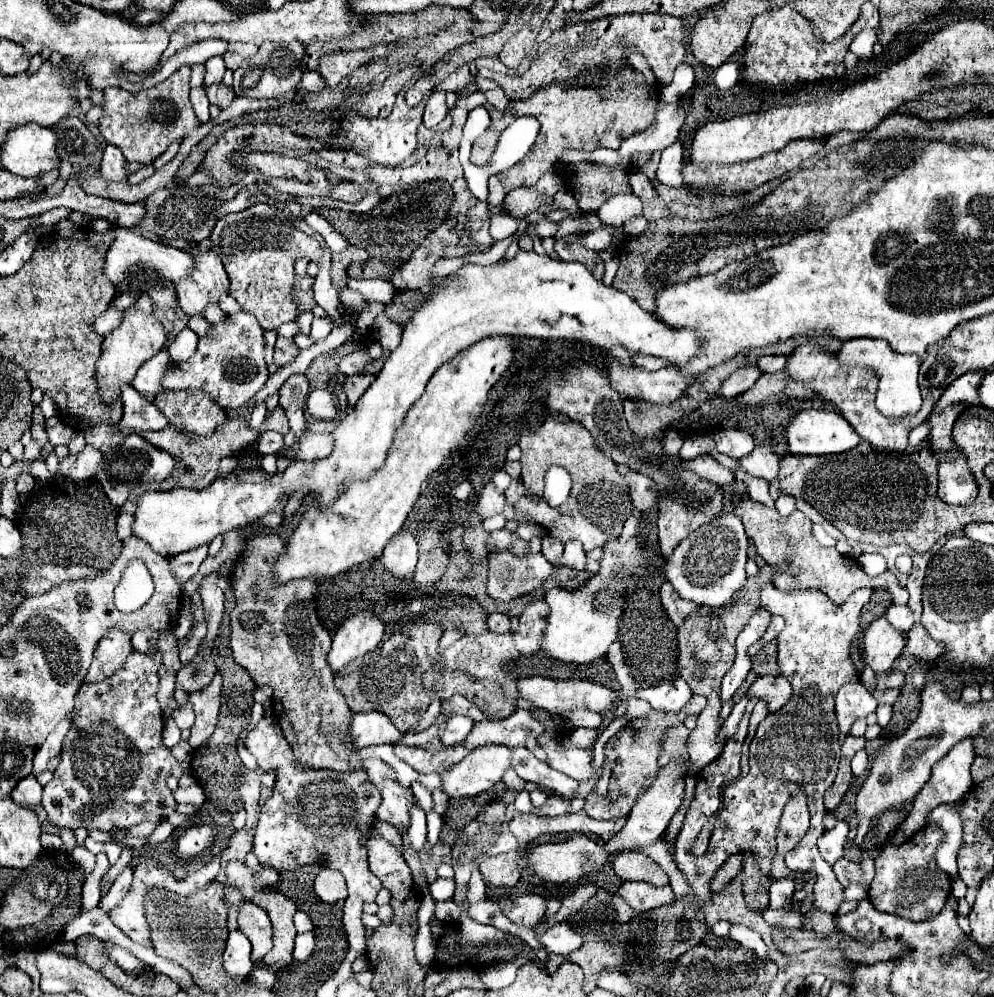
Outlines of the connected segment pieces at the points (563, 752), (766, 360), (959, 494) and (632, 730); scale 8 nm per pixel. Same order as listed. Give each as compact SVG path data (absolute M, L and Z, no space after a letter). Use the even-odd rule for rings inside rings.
M541 734L537 738L539 746L547 752L549 756L549 766L579 780L593 780L601 778L603 774L595 770L593 766L593 754L589 750L575 750L575 748L561 748L555 738L549 738L547 734Z
M761 356L759 368L763 372L781 372L785 368L785 362L787 362L785 356Z
M949 406L941 414L935 410L931 414L931 418L929 418L931 432L929 432L927 440L931 444L933 454L939 458L939 498L943 502L947 502L947 504L967 506L967 504L971 504L977 498L977 484L975 484L973 474L967 468L965 454L955 446L955 442L951 438L951 428L953 428L953 424L955 424L955 420L957 420L959 414L961 414L961 408L957 408L957 406Z
M659 712L657 724L655 724L655 716L651 716L651 718L639 718L639 722L637 720L629 720L629 724L623 726L623 734L619 736L619 742L617 742L617 746L619 746L617 748L617 760L615 760L615 750L611 752L613 772L617 774L621 796L619 796L619 800L615 804L609 804L607 798L599 798L597 794L589 794L587 796L587 804L585 804L585 812L591 818L599 818L599 820L615 818L617 820L617 818L629 816L635 800L653 784L653 780L655 780L655 776L659 772L657 760L659 760L659 753L664 740L664 728L669 726L669 722L665 722L665 718L669 718L669 716ZM645 726L647 726L647 732L645 732ZM651 730L655 730L655 732L651 732Z

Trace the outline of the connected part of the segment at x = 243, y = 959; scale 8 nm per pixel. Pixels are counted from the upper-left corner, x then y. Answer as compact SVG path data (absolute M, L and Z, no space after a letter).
M231 930L223 952L223 968L229 972L229 976L249 976L249 972L253 970L253 962L249 956L251 942L241 930Z

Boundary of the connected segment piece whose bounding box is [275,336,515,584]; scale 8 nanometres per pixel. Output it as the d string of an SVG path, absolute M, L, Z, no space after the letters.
M497 336L497 338L485 338L485 340L469 346L465 352L461 352L459 356L455 356L453 360L443 364L427 382L423 396L409 408L403 428L399 428L399 432L395 434L395 440L387 454L385 466L365 482L347 484L345 492L337 498L337 502L333 506L321 510L319 506L313 504L301 516L299 526L295 528L293 536L289 538L285 556L281 556L275 562L275 582L285 584L293 578L309 578L309 576L311 578L331 578L331 576L337 576L339 572L345 572L365 560L379 557L385 544L391 540L391 536L397 534L401 530L403 522L407 520L407 514L411 512L415 500L419 498L423 480L431 472L441 468L445 458L465 440L467 432L475 426L475 422L483 410L483 398L489 394L491 386L509 368L509 364L513 362L513 354L515 354L515 350L513 350L511 340L505 336Z

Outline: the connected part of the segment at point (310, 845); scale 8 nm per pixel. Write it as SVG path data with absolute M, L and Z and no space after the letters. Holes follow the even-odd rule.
M263 718L247 736L245 746L257 758L263 770L277 770L277 782L271 798L263 804L261 816L255 828L253 854L259 864L273 866L275 870L295 870L303 864L323 864L339 870L347 878L349 898L343 906L343 928L347 936L347 956L335 974L349 974L351 964L366 952L365 926L361 922L363 904L375 902L377 892L383 888L381 880L369 870L365 834L375 820L375 810L381 804L381 794L369 782L367 772L333 772L315 770L297 764L289 742L279 730L277 718ZM325 792L337 792L341 796L341 808L337 812L325 812Z

